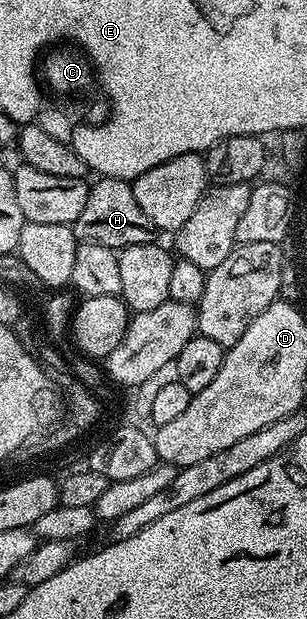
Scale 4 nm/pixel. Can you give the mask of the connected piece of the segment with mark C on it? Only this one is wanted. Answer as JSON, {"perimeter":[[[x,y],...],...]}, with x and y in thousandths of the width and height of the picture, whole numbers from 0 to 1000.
{"perimeter":[[[176,58],[176,65],[150,65],[150,71],[111,84],[98,116],[130,124],[111,136],[111,149],[124,149],[124,162],[147,178],[68,194],[55,200],[62,213],[114,200],[156,210],[169,223],[205,226],[244,246],[254,241],[248,223],[267,207],[349,207],[358,194],[371,194],[371,160],[336,150],[326,132],[332,110],[319,110],[319,97],[306,97],[293,78],[280,78],[254,58]]]}

